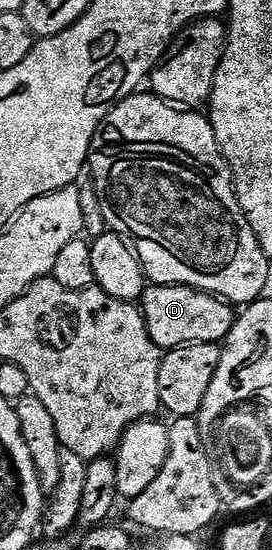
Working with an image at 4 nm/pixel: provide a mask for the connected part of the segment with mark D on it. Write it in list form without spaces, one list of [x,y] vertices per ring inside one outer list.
[[[147,285],[146,293],[140,299],[140,309],[146,317],[148,336],[152,336],[154,343],[163,351],[205,342],[225,343],[236,317],[235,307],[231,303],[216,294],[193,290],[190,286]]]

